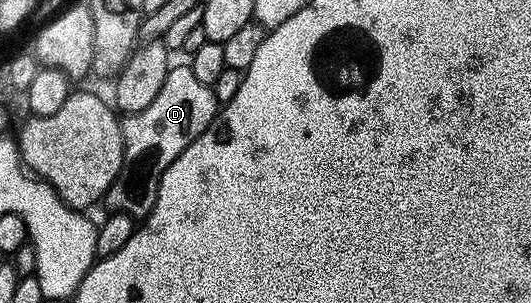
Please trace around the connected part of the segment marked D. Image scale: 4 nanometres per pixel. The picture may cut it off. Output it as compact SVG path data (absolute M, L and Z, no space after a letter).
M189 74L172 75L165 86L157 90L157 98L153 98L150 106L145 106L145 110L126 113L121 120L123 165L113 186L109 186L107 191L106 211L146 218L157 202L161 174L165 174L165 170L181 158L183 151L213 123L216 115L214 91Z

